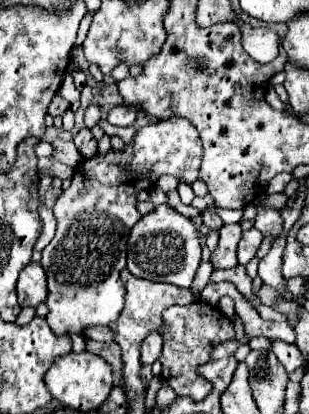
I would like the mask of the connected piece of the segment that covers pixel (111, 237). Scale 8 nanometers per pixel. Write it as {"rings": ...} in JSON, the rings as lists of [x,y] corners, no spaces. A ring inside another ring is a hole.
{"rings":[[[170,117],[170,119],[162,119],[162,121],[156,121],[156,123],[150,123],[142,129],[136,131],[136,137],[132,139],[132,143],[124,143],[124,147],[120,151],[114,151],[114,149],[108,149],[106,155],[96,155],[92,159],[86,159],[84,163],[80,163],[78,169],[74,169],[74,175],[72,175],[72,185],[68,189],[62,191],[62,195],[58,197],[56,205],[54,205],[54,215],[58,219],[58,227],[56,227],[56,235],[54,239],[46,245],[46,249],[42,251],[42,267],[48,275],[48,297],[46,297],[46,305],[50,309],[48,313],[48,325],[50,329],[56,333],[56,335],[72,335],[72,333],[82,333],[86,327],[92,327],[92,325],[110,325],[114,323],[118,317],[120,317],[120,311],[124,309],[124,295],[126,295],[126,289],[124,289],[124,283],[120,281],[120,271],[126,267],[126,243],[128,243],[128,235],[130,235],[130,229],[134,227],[134,223],[142,217],[136,209],[136,195],[140,189],[150,189],[156,185],[156,181],[162,177],[162,175],[174,175],[178,179],[182,179],[184,183],[192,185],[196,179],[198,179],[198,169],[200,169],[200,163],[202,163],[202,141],[198,137],[198,131],[194,129],[194,125],[182,117]]]}

